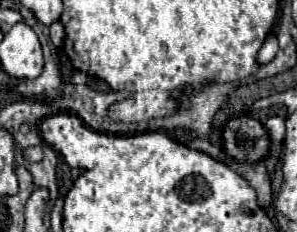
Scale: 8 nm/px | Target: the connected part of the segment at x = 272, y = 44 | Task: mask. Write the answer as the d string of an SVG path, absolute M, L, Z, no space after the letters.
M269 35L258 52L257 60L261 64L269 63L279 50L278 40L275 35Z

